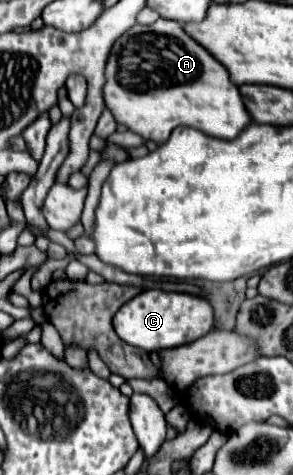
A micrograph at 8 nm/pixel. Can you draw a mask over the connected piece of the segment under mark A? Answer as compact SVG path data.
M160 18L150 26L136 24L114 42L114 48L110 50L106 62L106 82L102 86L102 98L104 106L110 108L118 124L124 124L128 130L156 144L166 142L176 126L190 126L214 138L232 140L242 132L242 128L246 128L246 124L250 124L250 116L244 108L238 86L230 82L228 70L218 60L214 60L198 42L194 42L182 30L180 22L166 18Z

